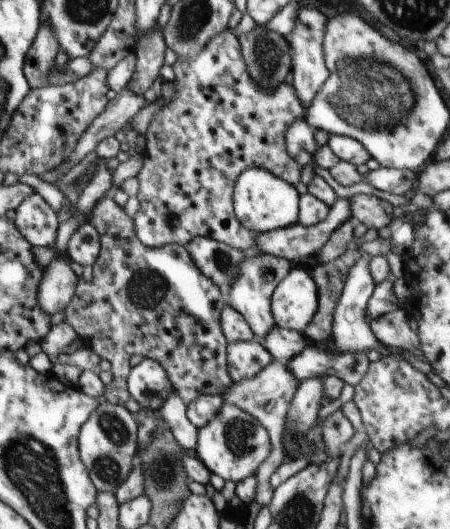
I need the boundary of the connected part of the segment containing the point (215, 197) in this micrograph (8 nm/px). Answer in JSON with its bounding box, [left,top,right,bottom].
[132,28,306,251]

